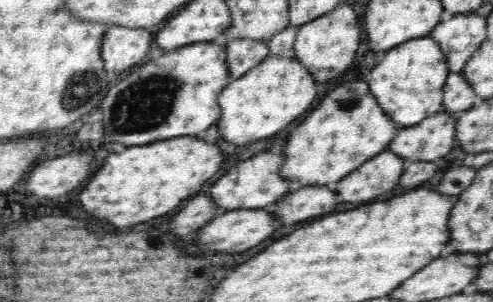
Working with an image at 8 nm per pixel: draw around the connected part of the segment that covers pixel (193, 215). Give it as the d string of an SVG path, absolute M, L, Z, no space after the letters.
M201 193L197 197L193 197L181 213L177 213L173 217L173 221L169 223L169 231L177 237L187 237L197 233L201 227L205 227L205 223L209 223L215 217L215 203L211 201L209 193Z

